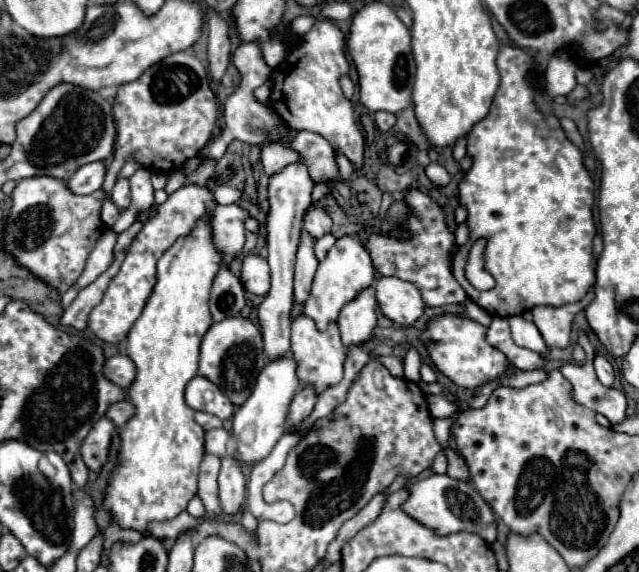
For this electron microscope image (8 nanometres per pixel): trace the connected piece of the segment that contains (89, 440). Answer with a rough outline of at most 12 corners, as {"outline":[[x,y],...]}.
{"outline":[[107,417],[93,425],[81,445],[83,461],[99,471],[107,461],[115,425]]}

